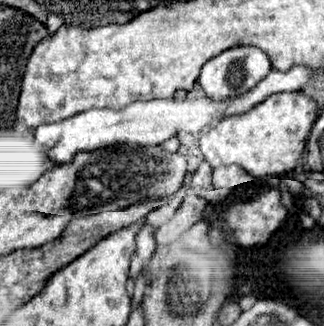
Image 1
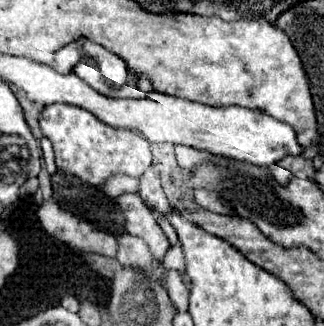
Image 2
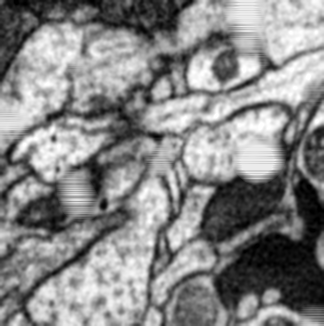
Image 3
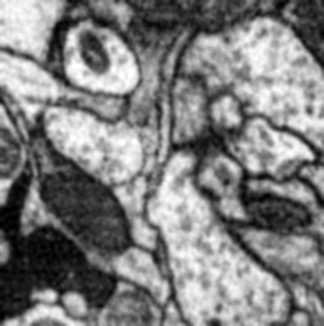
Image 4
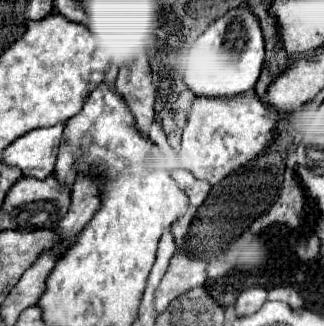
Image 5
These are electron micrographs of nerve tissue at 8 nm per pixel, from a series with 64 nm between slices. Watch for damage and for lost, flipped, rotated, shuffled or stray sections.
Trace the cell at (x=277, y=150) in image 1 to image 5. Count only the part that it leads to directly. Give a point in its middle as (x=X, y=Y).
(x=220, y=136)

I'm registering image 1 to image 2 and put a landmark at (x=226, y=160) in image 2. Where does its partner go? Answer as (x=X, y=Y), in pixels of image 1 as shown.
(x=123, y=154)

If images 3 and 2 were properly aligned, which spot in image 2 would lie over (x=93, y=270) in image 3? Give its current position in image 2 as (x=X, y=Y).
(x=242, y=275)

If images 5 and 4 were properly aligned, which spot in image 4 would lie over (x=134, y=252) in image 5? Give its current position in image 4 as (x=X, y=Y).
(x=189, y=252)

